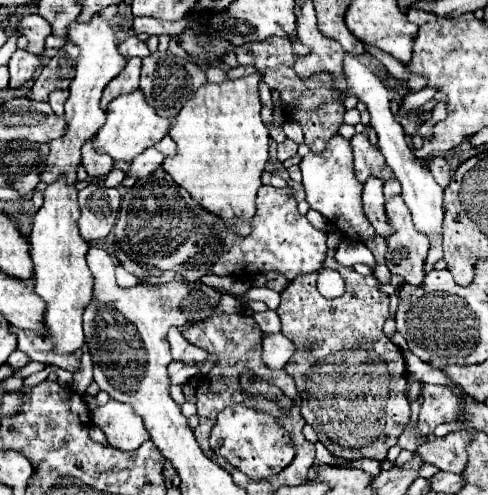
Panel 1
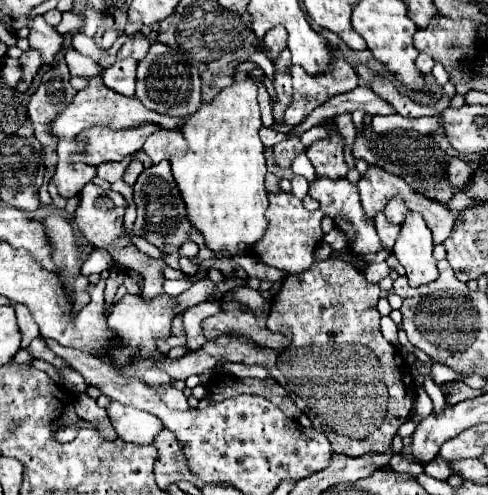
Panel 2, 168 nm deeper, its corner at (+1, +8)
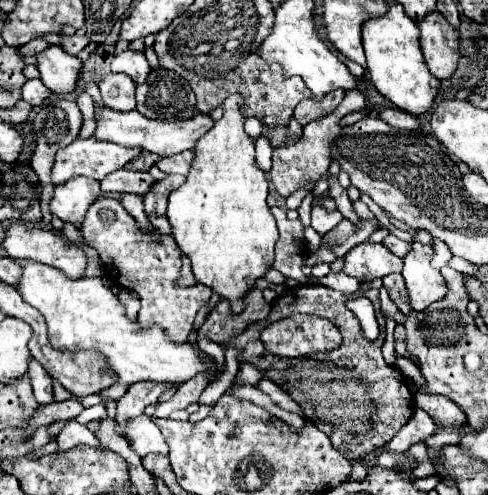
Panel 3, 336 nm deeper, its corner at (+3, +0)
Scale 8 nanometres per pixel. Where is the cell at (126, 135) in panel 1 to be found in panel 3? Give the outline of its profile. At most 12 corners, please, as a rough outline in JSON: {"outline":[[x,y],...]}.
{"outline":[[77,138],[57,152],[53,182],[103,180],[141,148]]}

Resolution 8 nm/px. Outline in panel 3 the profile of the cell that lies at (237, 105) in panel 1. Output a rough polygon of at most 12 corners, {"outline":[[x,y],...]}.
{"outline":[[241,96],[167,218],[197,284],[243,312],[277,224]]}

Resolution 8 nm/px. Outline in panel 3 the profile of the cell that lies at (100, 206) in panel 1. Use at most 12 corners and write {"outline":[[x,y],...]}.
{"outline":[[115,198],[81,232],[107,276],[139,294],[139,322],[185,342],[211,290],[183,288],[181,252]]}

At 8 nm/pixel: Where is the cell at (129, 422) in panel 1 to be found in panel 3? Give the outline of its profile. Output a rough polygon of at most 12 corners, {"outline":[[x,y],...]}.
{"outline":[[141,414],[127,424],[133,452],[145,458],[169,452],[153,418]]}

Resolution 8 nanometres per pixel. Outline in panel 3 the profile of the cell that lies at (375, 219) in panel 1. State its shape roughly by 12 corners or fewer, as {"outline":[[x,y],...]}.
{"outline":[[393,234],[383,240],[395,256],[403,258],[411,252],[411,244]]}

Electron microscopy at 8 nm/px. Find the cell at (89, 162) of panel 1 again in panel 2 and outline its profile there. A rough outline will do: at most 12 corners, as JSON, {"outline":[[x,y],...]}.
{"outline":[[131,158],[99,164],[97,176],[115,182],[123,176]]}

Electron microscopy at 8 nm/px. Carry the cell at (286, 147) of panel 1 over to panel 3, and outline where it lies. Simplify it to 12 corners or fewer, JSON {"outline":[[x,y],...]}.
{"outline":[[345,92],[331,116],[303,127],[301,140],[273,150],[269,172],[287,198],[329,170],[339,120],[365,106]]}

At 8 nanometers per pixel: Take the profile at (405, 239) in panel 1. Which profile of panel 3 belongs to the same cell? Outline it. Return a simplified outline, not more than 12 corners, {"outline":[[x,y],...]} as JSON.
{"outline":[[413,242],[403,258],[411,308],[423,312],[447,296],[431,266],[433,248]]}

